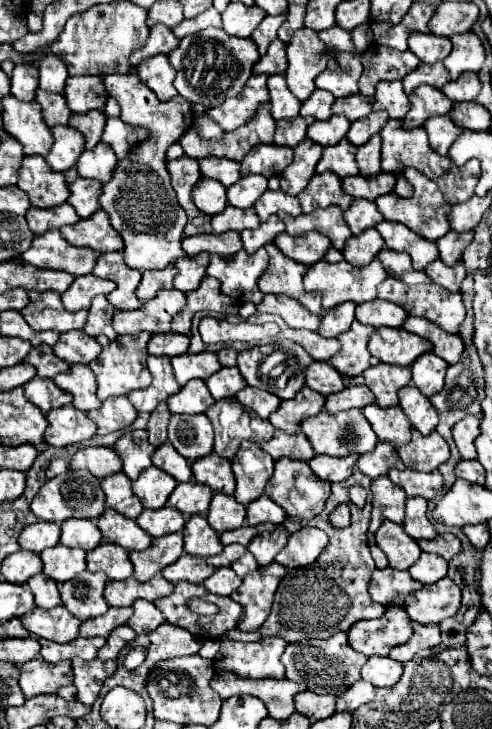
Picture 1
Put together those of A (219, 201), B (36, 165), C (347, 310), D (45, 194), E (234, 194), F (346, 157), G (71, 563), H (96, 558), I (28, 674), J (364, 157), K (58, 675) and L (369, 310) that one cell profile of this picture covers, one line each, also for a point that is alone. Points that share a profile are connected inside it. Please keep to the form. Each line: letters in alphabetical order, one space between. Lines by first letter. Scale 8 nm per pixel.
A
B D
C
E
F
G
H
I K
J
L

